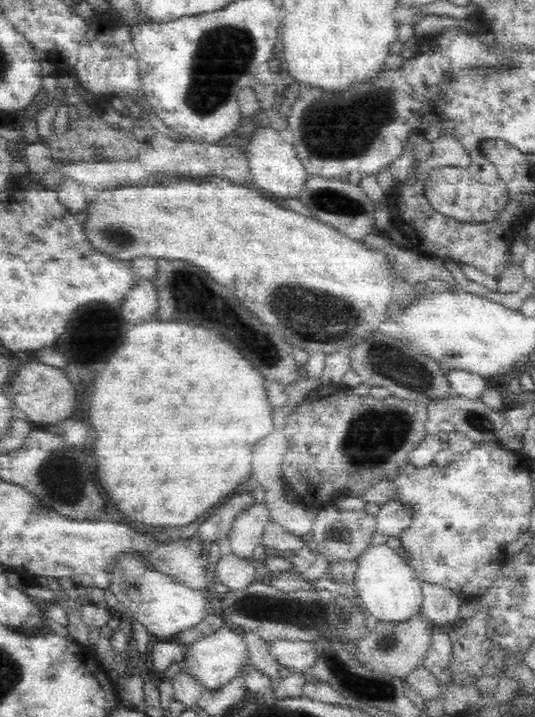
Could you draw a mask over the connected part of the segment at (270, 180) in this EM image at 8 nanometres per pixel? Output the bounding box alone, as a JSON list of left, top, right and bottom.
[249,128,308,200]

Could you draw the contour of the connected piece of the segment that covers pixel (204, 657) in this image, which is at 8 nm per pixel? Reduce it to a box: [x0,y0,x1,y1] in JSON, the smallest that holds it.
[187,627,252,689]

